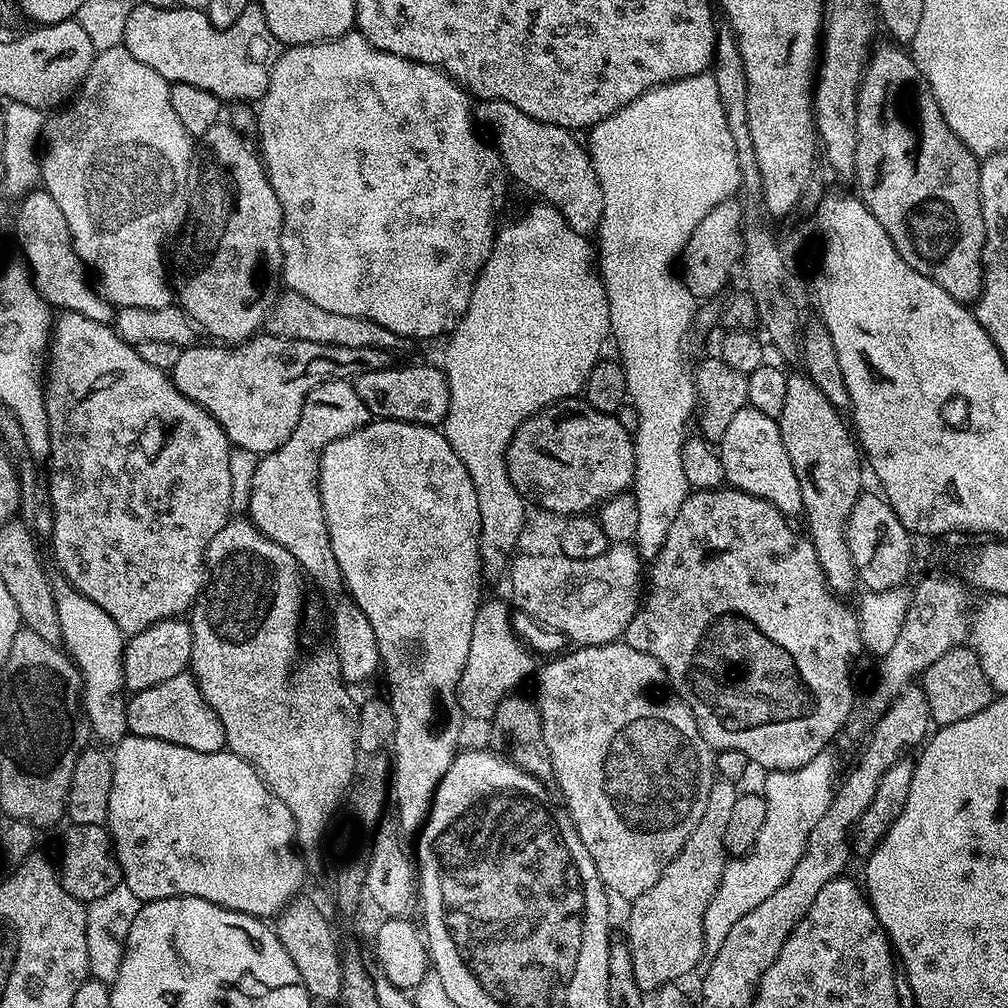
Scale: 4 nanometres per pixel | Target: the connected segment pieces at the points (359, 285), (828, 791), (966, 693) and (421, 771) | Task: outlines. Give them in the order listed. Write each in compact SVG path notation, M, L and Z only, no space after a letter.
M353 30L336 40L285 47L276 57L268 89L258 101L256 112L256 132L260 136L258 151L270 186L282 206L284 221L278 247L282 250L280 268L288 283L285 285L302 294L302 298L310 298L314 306L322 306L322 310L350 314L350 318L370 318L370 322L378 322L378 326L386 326L386 330L394 330L394 334L406 336L412 342L432 340L443 332L443 336L451 333L468 310L476 277L491 254L493 241L498 235L497 225L492 223L504 200L504 191L510 185L510 177L495 147L476 131L478 125L474 119L473 101L456 81L429 64L419 64L398 58L386 50L378 50L361 32Z
M831 751L819 752L810 762L806 762L801 768L795 768L789 772L768 772L765 775L762 795L766 806L766 822L758 834L756 844L752 850L744 856L729 859L724 866L722 882L710 898L710 906L706 906L704 915L704 950L711 954L726 942L726 934L743 918L750 914L754 906L770 898L786 878L798 866L798 858L806 850L806 842L810 838L810 830L818 823L818 818L826 814L826 810L832 801L834 791L834 779L832 780L832 756Z
M970 646L951 648L942 654L942 658L938 658L938 662L930 662L930 666L922 673L922 687L928 703L929 721L936 726L962 722L962 718L974 718L974 714L978 714L978 710L986 710L994 698L990 678L986 678L986 670L982 670L982 662L978 662L976 652Z
M397 420L371 421L365 428L356 428L353 432L337 435L320 456L320 497L324 507L324 517L328 523L330 546L334 550L334 558L340 567L344 579L347 595L366 614L370 627L374 629L374 638L378 642L380 651L380 668L384 680L388 683L386 699L394 710L394 734L390 745L390 800L396 803L396 820L399 831L419 833L423 828L428 815L432 812L432 799L438 790L438 782L450 770L460 744L460 720L462 713L459 702L456 701L456 685L459 682L463 668L466 666L467 655L470 651L470 638L473 633L475 612L482 601L480 584L482 573L480 570L480 511L478 510L478 494L474 490L474 482L462 466L462 458L454 454L450 442L446 442L443 431L439 427L426 424L411 424Z

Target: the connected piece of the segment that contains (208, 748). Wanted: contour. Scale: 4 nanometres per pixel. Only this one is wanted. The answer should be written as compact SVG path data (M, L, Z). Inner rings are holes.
M191 671L174 674L174 678L166 678L166 682L150 686L150 690L135 693L127 701L127 706L128 730L133 736L158 738L162 742L174 742L199 752L219 752L225 747L222 722L206 698L202 698Z

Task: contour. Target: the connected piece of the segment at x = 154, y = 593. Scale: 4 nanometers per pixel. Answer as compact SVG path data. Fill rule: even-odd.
M61 311L59 315L55 317L52 326L50 351L46 356L44 401L46 402L46 414L48 415L48 425L50 426L50 438L52 439L50 442L50 454L46 461L46 467L48 467L48 497L46 497L46 500L52 510L52 535L50 537L50 543L52 543L52 552L56 555L56 564L60 567L59 575L67 580L69 584L74 585L86 598L90 598L90 602L102 606L102 610L106 610L106 614L110 614L110 618L114 618L118 630L123 632L125 637L138 634L142 630L146 630L150 626L154 626L163 620L183 617L185 613L191 609L192 605L200 599L200 593L204 591L204 585L206 583L206 557L208 547L210 546L210 538L214 538L214 534L218 534L218 530L222 530L222 526L228 523L230 519L230 456L233 447L229 444L226 434L222 430L222 426L218 426L218 422L206 409L195 404L190 398L186 398L186 394L179 392L174 386L174 382L169 373L158 370L156 366L150 366L148 362L143 361L141 356L137 354L135 347L131 344L127 344L116 332L112 324L94 322L94 318L86 318L83 314L74 314L73 312Z

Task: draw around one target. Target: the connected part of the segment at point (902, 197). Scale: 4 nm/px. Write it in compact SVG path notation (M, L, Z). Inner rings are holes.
M877 47L858 90L858 150L854 181L865 206L882 222L894 250L918 274L938 282L950 298L971 305L984 289L984 223L980 209L981 161L946 126L932 87L903 47Z

